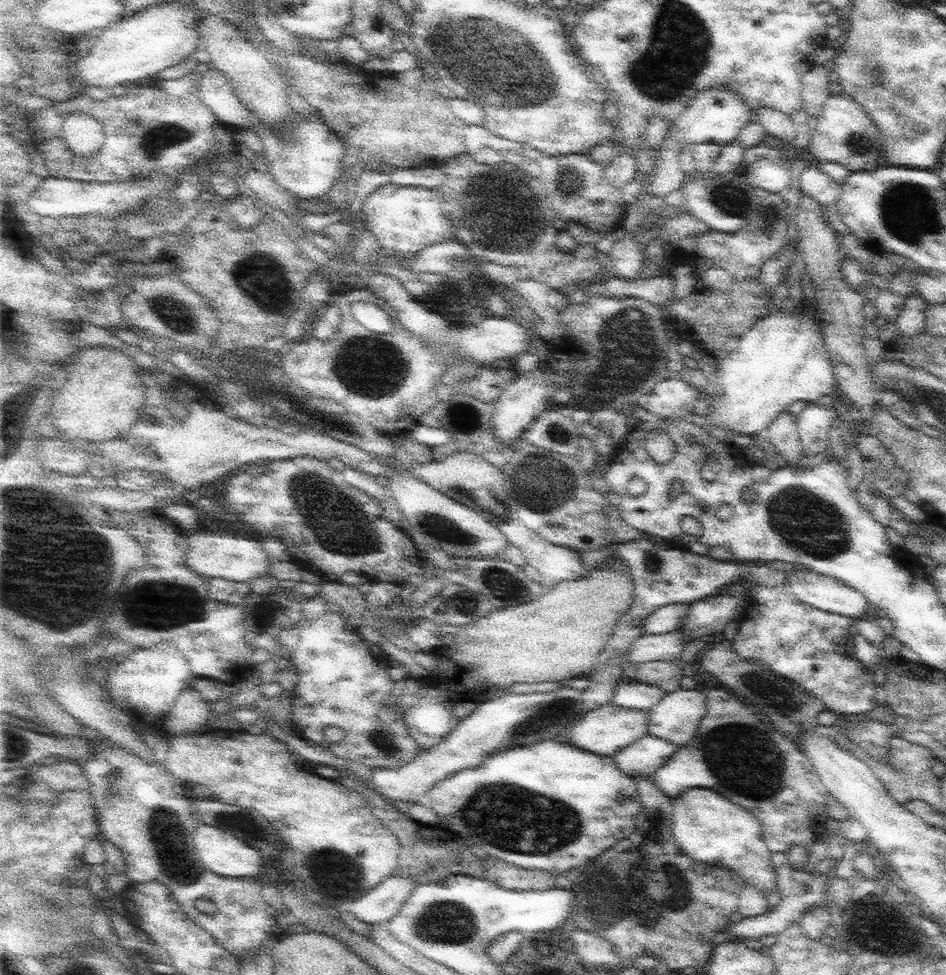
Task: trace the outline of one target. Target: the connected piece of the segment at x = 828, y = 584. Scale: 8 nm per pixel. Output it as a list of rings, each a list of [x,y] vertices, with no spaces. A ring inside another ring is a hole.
[[[814,571],[786,572],[786,585],[806,604],[826,612],[841,614],[847,617],[867,618],[869,600],[865,594],[849,587],[836,578],[824,577]]]

